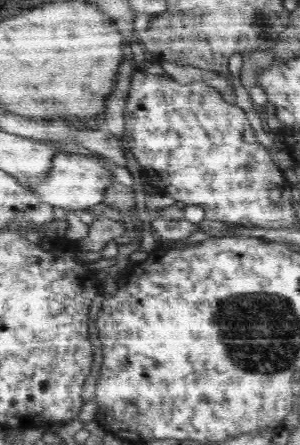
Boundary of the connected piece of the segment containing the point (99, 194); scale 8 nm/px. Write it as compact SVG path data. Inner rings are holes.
M57 152L56 156L53 158L51 169L49 170L48 176L43 183L29 184L27 186L28 191L33 192L41 203L45 203L48 206L61 207L67 212L81 212L82 210L93 207L101 203L104 198L105 188L111 183L115 182L111 172L107 170L103 165L103 162L99 160L100 158L105 159L98 154L95 156L85 156L82 154L68 154L67 152Z

